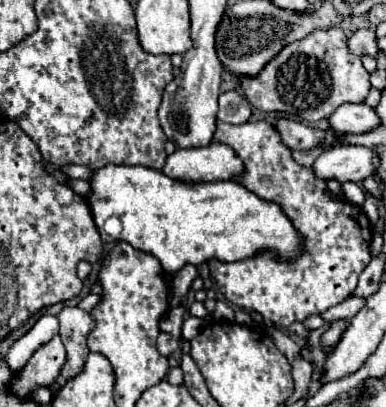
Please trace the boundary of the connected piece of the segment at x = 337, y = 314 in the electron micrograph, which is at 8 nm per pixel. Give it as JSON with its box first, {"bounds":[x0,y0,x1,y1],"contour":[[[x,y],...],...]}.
{"bounds":[320,296,366,322],"contour":[[[350,296],[350,298],[346,298],[344,302],[340,302],[340,304],[332,306],[332,308],[328,308],[328,310],[324,310],[324,312],[320,314],[320,318],[322,318],[324,322],[332,322],[332,320],[338,320],[338,318],[350,320],[352,316],[356,316],[356,314],[360,312],[360,308],[364,306],[364,302],[366,302],[364,298]]]}

